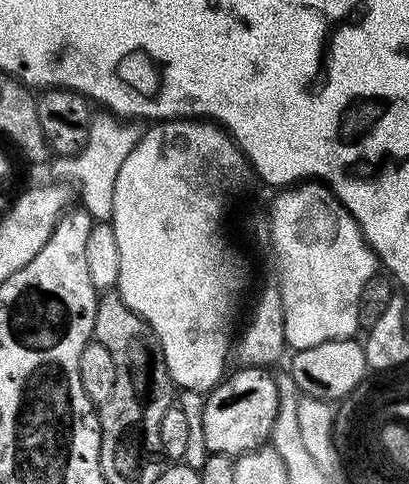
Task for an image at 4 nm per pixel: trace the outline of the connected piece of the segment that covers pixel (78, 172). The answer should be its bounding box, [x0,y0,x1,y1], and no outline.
[51,112,141,223]

